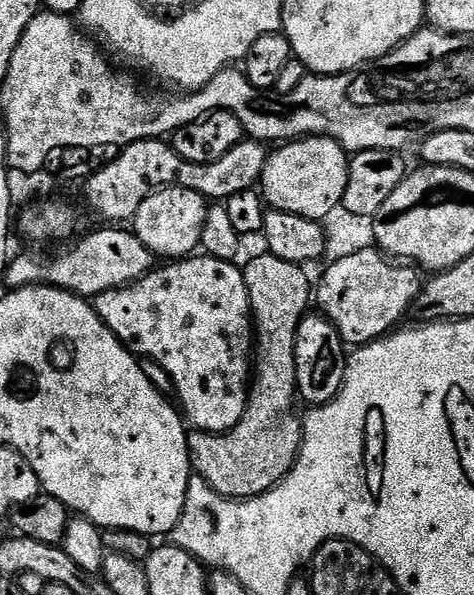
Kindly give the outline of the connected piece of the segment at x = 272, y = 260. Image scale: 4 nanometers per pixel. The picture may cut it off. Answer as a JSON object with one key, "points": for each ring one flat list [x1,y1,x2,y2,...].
{"points":[[261,252,258,258,253,258,249,263,244,263,243,273,245,283,247,284,247,296,249,297,249,308,251,317,255,327,255,361,251,366,251,385,249,388,249,403,245,405,243,416,239,420,237,426,233,426,226,430,224,434,208,434,205,430,194,429,189,434,189,465,192,473,198,478,205,479,205,483,212,488,217,494,222,494,225,498,235,498,244,500,247,498,258,498,260,494,267,493,271,488,275,488,287,475,291,472,291,468,295,464,295,460,301,451,301,428,303,425,300,417,296,418,292,414,293,401,298,401,299,395,297,392,297,369,295,368,295,336,299,332,299,324,302,318,305,317,311,306,311,282,309,286,309,278,305,275,306,267,296,262,288,262,287,260,279,260,279,256,268,252]]}

